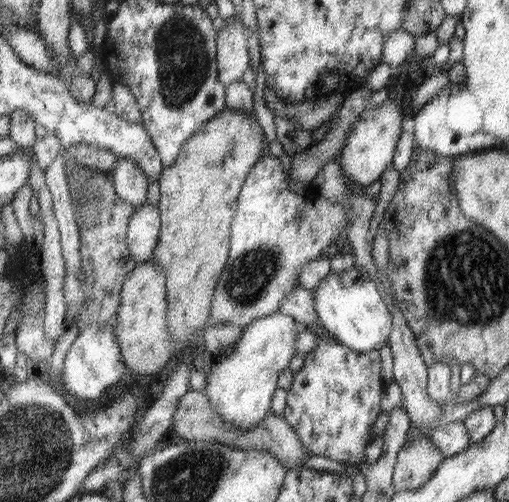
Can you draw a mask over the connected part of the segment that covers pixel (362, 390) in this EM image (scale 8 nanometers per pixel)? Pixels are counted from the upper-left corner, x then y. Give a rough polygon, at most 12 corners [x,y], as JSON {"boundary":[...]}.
{"boundary":[[317,337],[283,412],[310,455],[361,470],[378,349]]}

